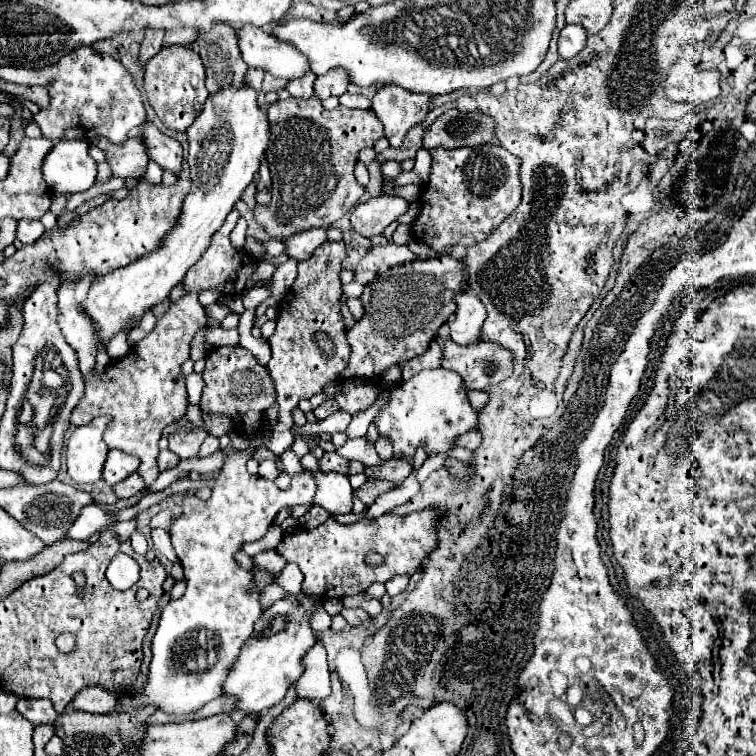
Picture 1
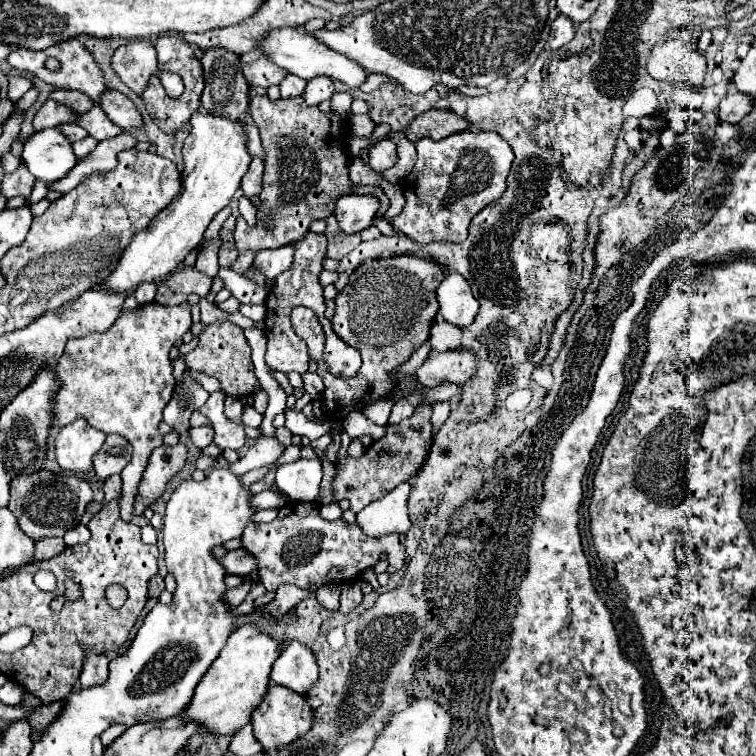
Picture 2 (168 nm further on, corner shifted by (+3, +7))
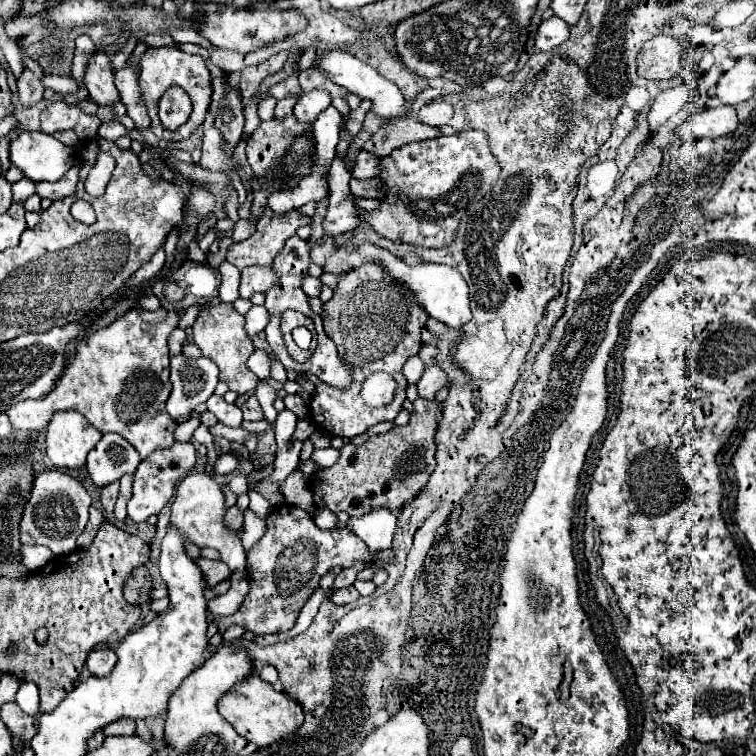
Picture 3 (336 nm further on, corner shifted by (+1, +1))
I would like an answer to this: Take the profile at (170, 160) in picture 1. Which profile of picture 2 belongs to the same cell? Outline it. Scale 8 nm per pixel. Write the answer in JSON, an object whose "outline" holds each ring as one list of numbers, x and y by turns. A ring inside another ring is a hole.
{"outline":[[111,89,107,93,103,93,103,97,99,97,101,101,101,109,107,113,107,117,123,127,123,129,131,129,131,127,137,127,143,131,143,121,141,121,141,115,139,111,135,109,135,105,131,103,129,97,125,97,123,93]]}

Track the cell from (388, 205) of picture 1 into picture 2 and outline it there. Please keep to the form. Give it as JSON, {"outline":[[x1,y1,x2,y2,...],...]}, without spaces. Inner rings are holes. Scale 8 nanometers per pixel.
{"outline":[[343,195,335,203,335,219,343,233,359,233,373,223,379,201,367,195]]}

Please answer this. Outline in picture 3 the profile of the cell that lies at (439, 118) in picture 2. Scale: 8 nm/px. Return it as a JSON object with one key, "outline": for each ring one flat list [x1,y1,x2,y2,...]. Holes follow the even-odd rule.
{"outline":[[401,117,401,119,393,119,391,123,387,123,385,127,381,127,365,145,363,149,375,153,377,157,385,157,389,155,393,149,399,149,405,143,411,141,425,141,425,139,437,139,443,133,437,127,425,125,417,119,411,117]]}

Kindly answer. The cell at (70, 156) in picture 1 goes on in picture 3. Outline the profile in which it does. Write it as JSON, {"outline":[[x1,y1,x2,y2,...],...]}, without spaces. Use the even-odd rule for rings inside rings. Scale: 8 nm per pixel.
{"outline":[[21,131,21,135,11,143,11,163,17,165,23,175,35,183,53,183,61,179,73,161,75,157,71,147,41,131]]}

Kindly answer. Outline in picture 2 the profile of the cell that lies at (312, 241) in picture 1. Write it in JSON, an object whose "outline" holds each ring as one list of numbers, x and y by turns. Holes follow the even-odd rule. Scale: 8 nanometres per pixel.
{"outline":[[285,245,281,249,259,251,253,261,253,269,259,269,265,281,273,281,279,273,283,273,293,261,293,245]]}

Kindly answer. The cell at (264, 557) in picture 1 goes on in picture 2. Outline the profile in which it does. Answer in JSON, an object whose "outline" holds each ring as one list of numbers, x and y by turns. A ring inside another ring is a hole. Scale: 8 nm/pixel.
{"outline":[[235,549,225,553,221,559,221,565,227,569,227,573,231,575,247,575,253,569,257,569,257,561,251,553,245,553,243,549]]}

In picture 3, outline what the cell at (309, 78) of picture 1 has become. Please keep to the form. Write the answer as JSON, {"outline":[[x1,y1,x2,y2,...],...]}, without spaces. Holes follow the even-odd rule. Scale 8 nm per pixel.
{"outline":[[287,95,285,99,281,99,281,101,277,103,277,107,275,107,275,117,277,117,277,119,283,119,283,117,291,115,295,103,297,103,297,97,295,97,295,95]]}

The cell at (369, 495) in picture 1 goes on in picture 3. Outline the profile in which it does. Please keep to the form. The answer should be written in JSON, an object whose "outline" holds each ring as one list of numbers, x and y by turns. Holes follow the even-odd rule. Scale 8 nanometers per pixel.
{"outline":[[421,397,413,401,413,407,415,413,407,425,393,427,383,435,369,437,363,447,355,447,351,443,341,447,339,461,313,477,313,483,317,483,317,491,313,491,317,507,325,507,333,513,347,511,351,517,359,517,369,513,373,507,401,509,411,499,415,499,435,469,433,437,441,409,435,401]]}

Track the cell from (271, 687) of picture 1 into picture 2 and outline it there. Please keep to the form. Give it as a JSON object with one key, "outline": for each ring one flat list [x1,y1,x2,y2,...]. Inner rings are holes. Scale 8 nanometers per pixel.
{"outline":[[243,625,235,629,223,647,223,653,219,653,215,659,215,665,207,669,203,681,199,681,195,687,191,705,187,705,183,719,199,721,213,735,225,737,237,733,245,723,249,723,251,711,263,701,273,661,279,655,279,643,265,633,259,633,255,625]]}

